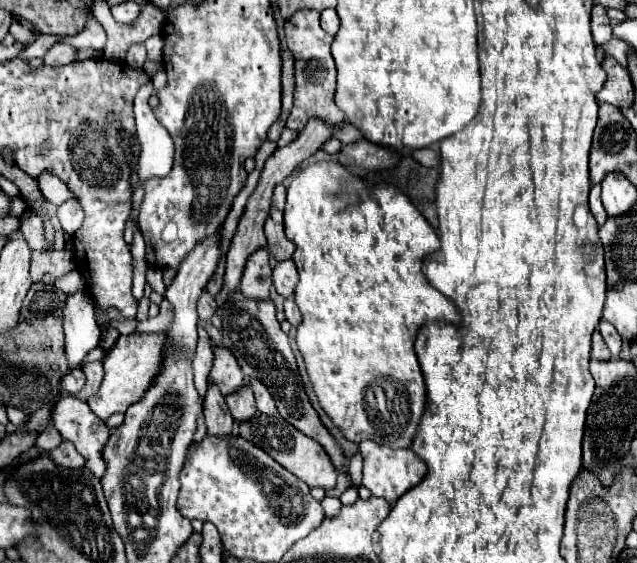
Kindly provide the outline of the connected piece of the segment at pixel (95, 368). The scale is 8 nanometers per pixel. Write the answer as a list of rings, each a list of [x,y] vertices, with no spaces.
[[[97,360],[97,362],[91,362],[91,364],[87,364],[87,366],[83,368],[83,372],[85,372],[87,382],[85,382],[83,390],[77,392],[75,396],[77,396],[79,400],[87,402],[87,400],[99,390],[99,386],[101,386],[101,380],[103,380],[103,362],[99,362],[99,360]]]

